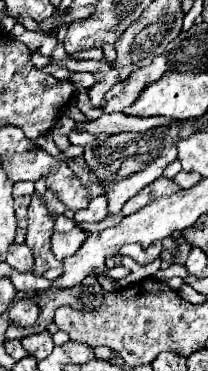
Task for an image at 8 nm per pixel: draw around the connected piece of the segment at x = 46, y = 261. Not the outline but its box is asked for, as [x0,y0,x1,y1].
[26,194,58,276]

